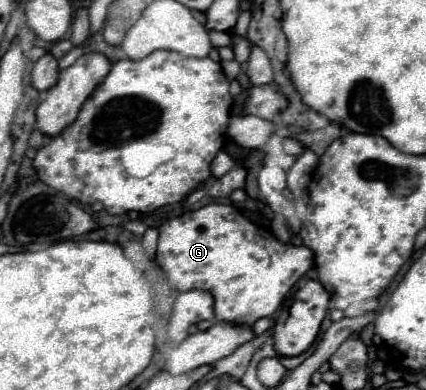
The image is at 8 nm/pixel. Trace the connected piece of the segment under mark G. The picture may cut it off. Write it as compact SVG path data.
M207 204L159 228L157 262L177 290L209 290L215 298L217 322L255 324L281 306L297 280L313 266L313 252L267 236L231 204Z

